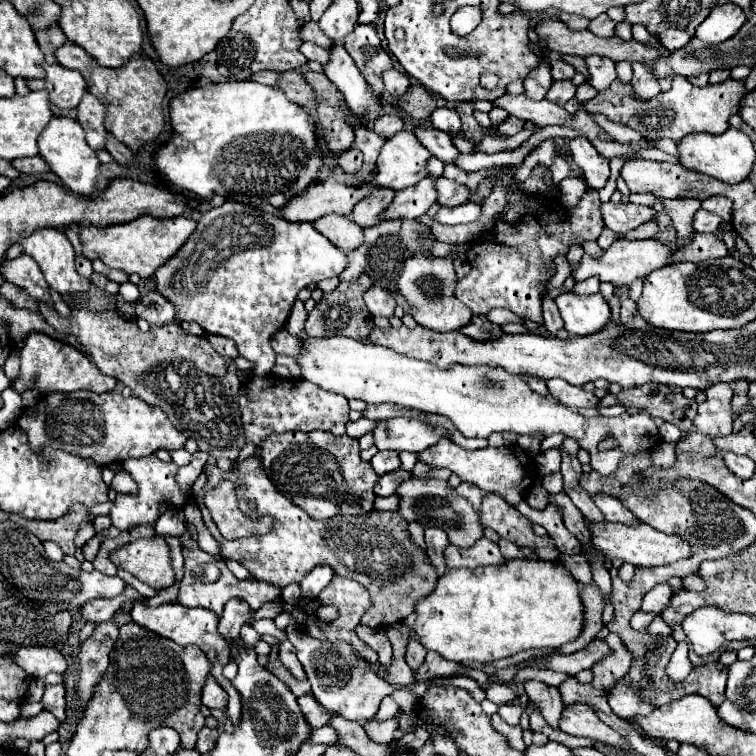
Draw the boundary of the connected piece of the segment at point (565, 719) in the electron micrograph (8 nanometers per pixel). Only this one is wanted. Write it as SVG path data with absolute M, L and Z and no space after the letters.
M570 704L564 706L562 718L560 718L560 730L572 734L572 736L586 736L602 744L612 744L620 748L628 748L628 742L614 732L610 726L606 726L596 712L586 704Z

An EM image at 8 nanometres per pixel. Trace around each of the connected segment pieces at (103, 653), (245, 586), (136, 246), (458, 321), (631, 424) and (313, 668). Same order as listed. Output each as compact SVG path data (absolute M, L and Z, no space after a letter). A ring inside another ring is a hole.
M112 618L108 622L96 624L92 636L82 642L82 648L80 648L80 682L78 682L78 696L80 696L82 706L88 704L90 696L92 696L92 688L96 686L96 682L106 672L108 654L110 654L116 640L118 640L118 624Z
M188 528L180 536L180 542L182 542L182 554L184 554L184 576L180 580L180 592L178 592L178 596L176 596L174 602L182 604L186 608L194 608L194 606L208 608L208 610L212 610L214 614L220 616L224 604L230 598L242 598L242 600L246 600L253 611L262 607L262 604L268 604L268 602L274 602L274 600L282 598L282 588L276 588L274 584L266 584L266 582L260 582L256 578L238 580L226 568L226 562L222 558L210 556L210 554L206 554L206 552L202 552L198 548L198 542L194 540L194 536L192 536L192 532Z
M140 216L128 224L118 226L106 226L96 228L88 222L80 222L80 242L82 242L82 254L88 260L102 260L110 268L124 270L128 274L136 272L142 278L152 278L152 272L172 256L172 252L178 252L178 248L188 240L188 236L196 228L196 220L190 216L176 216L170 220L158 220L152 216Z
M416 252L404 262L404 270L398 280L398 290L410 304L412 318L420 326L426 326L436 332L454 332L466 326L472 318L472 312L468 312L468 306L456 300L454 286L456 286L456 274L454 274L452 258L436 258L424 252Z
M344 336L302 338L302 350L296 364L300 366L304 380L328 392L342 394L346 398L360 398L368 404L390 402L420 412L448 416L466 438L488 438L494 432L506 430L536 438L562 432L568 438L576 438L580 448L590 452L592 468L604 476L616 472L616 466L624 456L632 456L640 448L654 448L658 444L656 422L646 412L624 412L616 418L584 418L576 410L562 406L552 396L544 398L532 392L524 378L502 372L502 368L472 368L456 364L452 370L440 370L434 364L406 358L390 348L368 342L364 344ZM606 434L612 434L618 440L620 450L614 454L596 450L596 444Z
M290 624L286 628L286 634L288 634L288 640L294 644L294 648L298 650L298 660L302 662L304 672L306 672L310 684L312 684L314 698L324 708L328 708L332 712L336 710L346 720L368 720L368 718L374 718L382 698L390 696L397 689L413 690L416 696L422 697L433 680L431 678L409 686L388 684L386 680L376 676L372 666L368 666L366 660L346 642L336 642L334 644L334 642L328 642L328 640L316 640L312 636L308 636L304 630L298 630L296 624Z

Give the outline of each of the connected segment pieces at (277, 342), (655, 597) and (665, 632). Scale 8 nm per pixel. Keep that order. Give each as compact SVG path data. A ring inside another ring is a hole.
M280 328L274 336L272 336L272 348L276 354L284 354L284 356L292 356L294 352L300 350L300 338L288 334L286 328Z
M658 584L656 588L652 588L652 590L644 596L640 610L660 614L660 612L664 610L664 606L670 604L672 596L674 596L674 590L672 590L668 584Z
M656 616L654 622L648 626L648 632L652 632L652 634L660 634L660 636L670 636L670 634L672 634L672 628L662 620L661 616Z

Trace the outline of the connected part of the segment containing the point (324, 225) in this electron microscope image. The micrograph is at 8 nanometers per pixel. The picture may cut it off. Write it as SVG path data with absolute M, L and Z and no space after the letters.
M324 216L314 222L314 228L344 252L352 252L364 242L362 228L346 216Z

